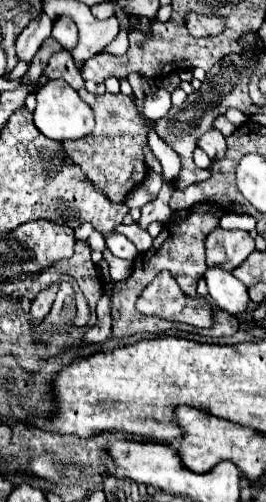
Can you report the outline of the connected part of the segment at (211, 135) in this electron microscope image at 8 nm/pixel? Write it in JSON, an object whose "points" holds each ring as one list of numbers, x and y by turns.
{"points":[[209,129,207,133,203,133,199,137,199,141,197,141,197,147,201,147,211,157,211,161,223,159,225,157,225,151,227,151,225,137,217,129]]}

